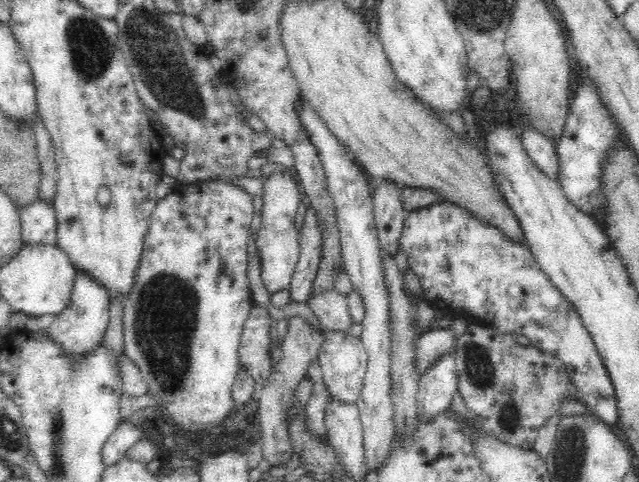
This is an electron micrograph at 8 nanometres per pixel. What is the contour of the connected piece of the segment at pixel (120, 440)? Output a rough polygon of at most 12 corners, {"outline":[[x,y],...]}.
{"outline":[[121,422],[103,448],[105,466],[127,456],[144,428]]}

